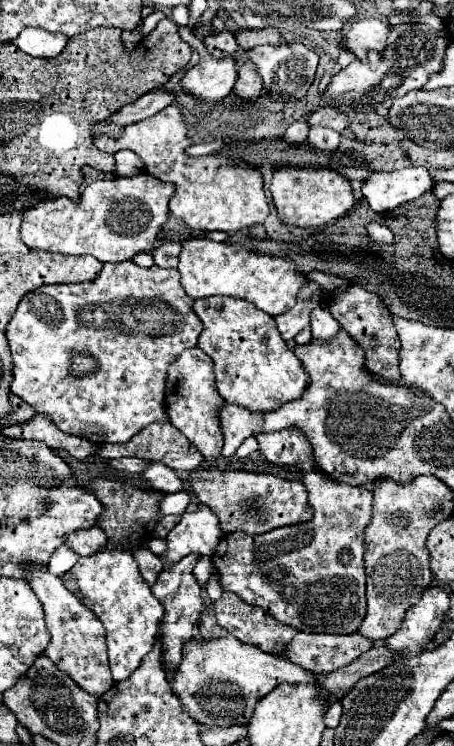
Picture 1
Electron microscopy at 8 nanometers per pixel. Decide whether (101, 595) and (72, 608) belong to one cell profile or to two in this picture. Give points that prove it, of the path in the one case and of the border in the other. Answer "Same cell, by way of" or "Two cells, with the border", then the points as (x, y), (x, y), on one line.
Two cells, with the border (80, 597), (81, 601), (98, 616), (106, 627), (109, 667), (113, 678)

